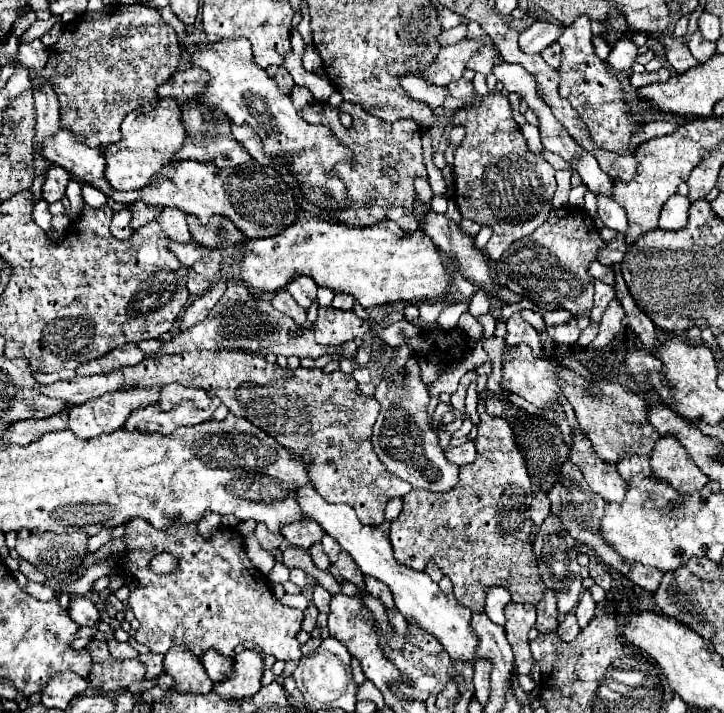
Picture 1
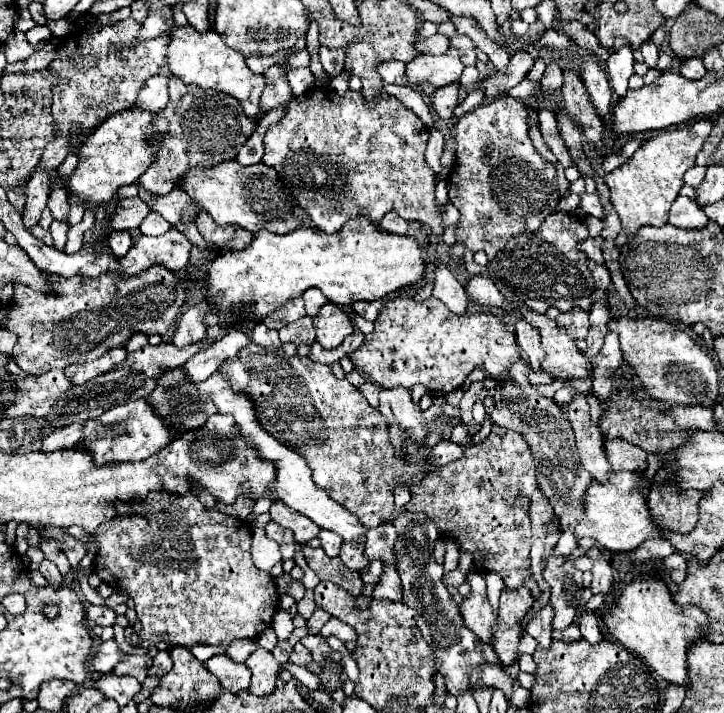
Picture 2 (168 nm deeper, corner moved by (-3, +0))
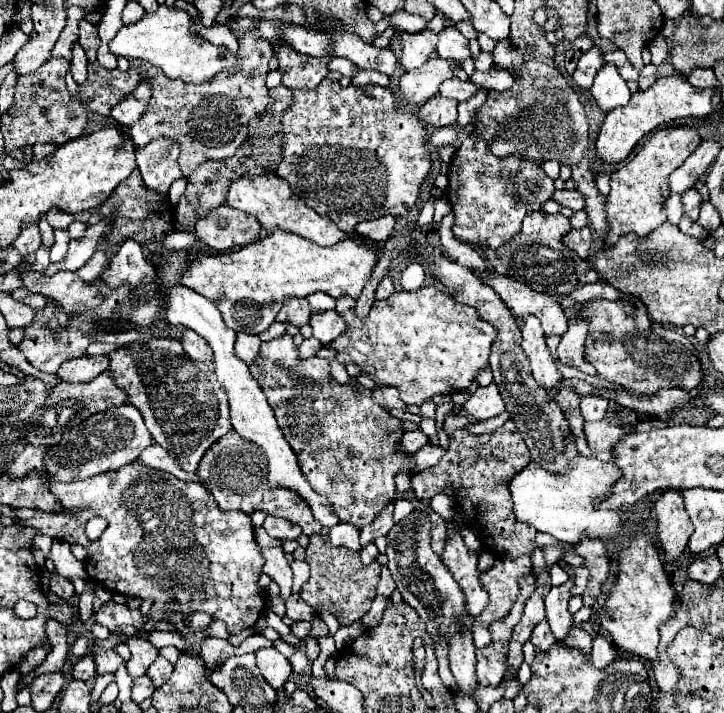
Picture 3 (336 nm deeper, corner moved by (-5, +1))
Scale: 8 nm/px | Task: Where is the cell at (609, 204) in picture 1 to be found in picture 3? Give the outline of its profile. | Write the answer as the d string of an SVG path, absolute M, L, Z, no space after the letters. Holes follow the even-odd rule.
M567 189L555 191L555 193L553 193L553 199L555 199L559 205L569 207L569 209L573 209L573 211L579 211L579 209L585 207L585 197L583 197L581 193L577 193L577 191L567 191Z

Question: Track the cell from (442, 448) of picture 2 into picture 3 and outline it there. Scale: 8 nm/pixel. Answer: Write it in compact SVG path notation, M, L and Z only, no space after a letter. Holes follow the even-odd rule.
M429 443L429 445L421 447L417 453L411 455L409 469L411 469L411 473L419 473L419 471L423 471L427 467L433 467L443 455L445 455L443 447L435 447L435 445Z

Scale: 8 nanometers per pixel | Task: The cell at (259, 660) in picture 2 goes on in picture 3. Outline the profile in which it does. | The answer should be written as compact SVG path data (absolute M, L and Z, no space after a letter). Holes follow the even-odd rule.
M259 649L257 653L257 667L261 669L263 677L273 689L281 689L285 681L293 675L293 667L287 657L283 657L277 649Z

